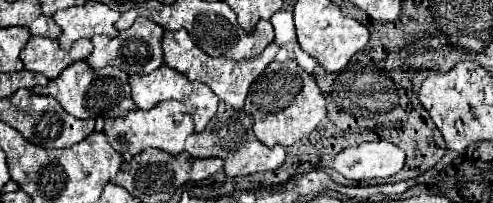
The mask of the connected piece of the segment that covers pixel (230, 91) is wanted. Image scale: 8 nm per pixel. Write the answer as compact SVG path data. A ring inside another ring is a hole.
M179 30L179 32L165 32L163 34L163 52L165 52L165 64L177 72L183 72L189 80L195 80L195 82L203 82L207 84L217 96L219 100L231 104L235 110L241 110L243 108L243 102L247 98L247 92L249 92L249 86L251 82L265 70L265 66L275 60L275 54L277 54L279 46L273 42L265 48L263 54L255 56L255 58L249 58L249 60L231 60L231 58L213 58L209 54L205 54L203 50L199 50L187 30Z

